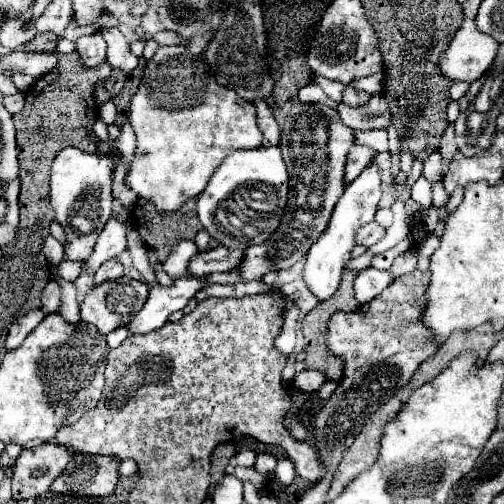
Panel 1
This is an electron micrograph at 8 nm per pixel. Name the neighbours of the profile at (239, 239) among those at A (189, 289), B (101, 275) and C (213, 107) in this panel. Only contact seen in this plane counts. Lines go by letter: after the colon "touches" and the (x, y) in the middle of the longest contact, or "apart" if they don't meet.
A: apart
B: apart
C: touches (222, 162)

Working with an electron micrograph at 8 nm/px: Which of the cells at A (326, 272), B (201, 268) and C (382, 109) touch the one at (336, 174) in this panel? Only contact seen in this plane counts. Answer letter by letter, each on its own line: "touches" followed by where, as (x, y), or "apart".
A: touches (328, 222)
B: touches (242, 260)
C: touches (343, 121)

